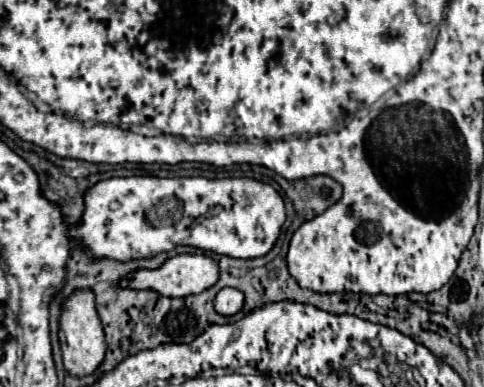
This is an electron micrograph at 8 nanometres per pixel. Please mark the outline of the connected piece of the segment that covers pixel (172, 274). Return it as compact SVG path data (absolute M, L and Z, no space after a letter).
M176 255L168 259L160 269L154 271L136 271L130 279L122 281L122 287L140 287L140 289L154 289L166 297L188 297L200 295L208 287L216 285L220 277L220 269L214 259L208 255Z

